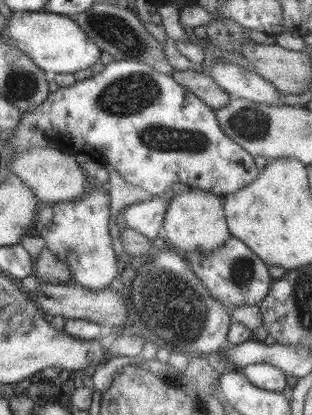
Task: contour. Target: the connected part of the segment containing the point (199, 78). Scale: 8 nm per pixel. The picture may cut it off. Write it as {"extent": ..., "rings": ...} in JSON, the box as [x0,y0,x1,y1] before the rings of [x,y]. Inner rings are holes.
{"extent":[171,70,231,109],"rings":[[[171,70],[171,78],[181,86],[192,92],[199,100],[202,100],[209,108],[218,109],[228,103],[231,96],[228,95],[209,75],[193,70]]]}

